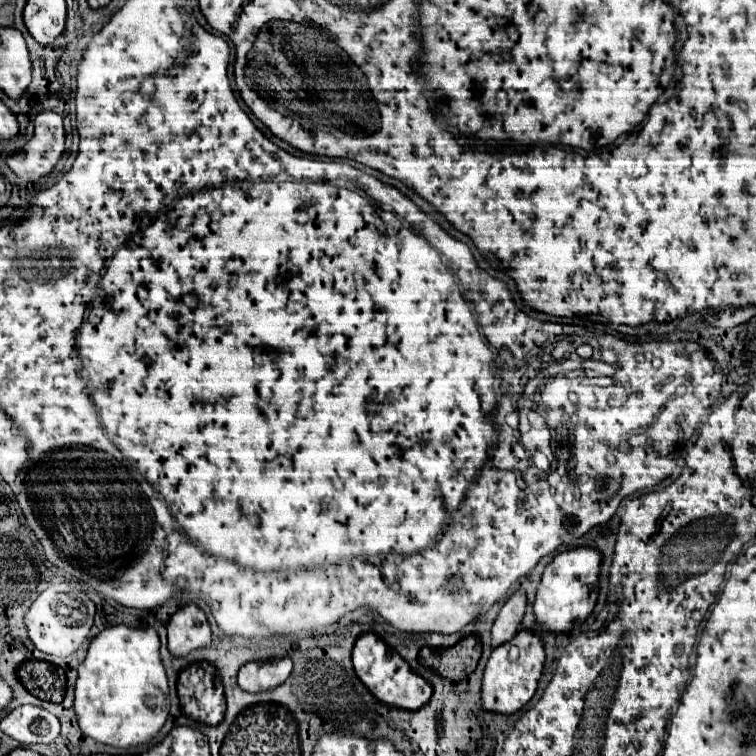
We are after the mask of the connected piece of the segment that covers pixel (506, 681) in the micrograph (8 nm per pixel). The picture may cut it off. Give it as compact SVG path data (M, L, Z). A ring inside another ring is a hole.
M519 631L509 643L493 649L493 653L487 661L485 673L483 673L483 689L481 689L483 709L487 709L491 713L501 713L501 715L511 715L511 713L517 713L519 709L523 709L525 703L533 697L533 693L537 689L537 683L539 683L539 677L543 671L543 661L545 661L543 643L531 631ZM511 645L519 647L517 661L507 659Z

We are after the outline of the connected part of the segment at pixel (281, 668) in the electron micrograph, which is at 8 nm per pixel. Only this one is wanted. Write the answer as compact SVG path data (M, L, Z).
M271 659L271 661L251 661L239 669L239 687L245 693L261 693L279 687L291 675L291 659Z

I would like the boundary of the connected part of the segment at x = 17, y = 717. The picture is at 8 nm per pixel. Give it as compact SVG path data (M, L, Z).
M21 705L1 719L1 731L23 745L53 743L59 737L59 719L43 707Z

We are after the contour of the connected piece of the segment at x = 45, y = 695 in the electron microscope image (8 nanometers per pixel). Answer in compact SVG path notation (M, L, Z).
M25 661L19 667L19 679L39 699L49 703L61 703L67 689L65 671L47 661Z

